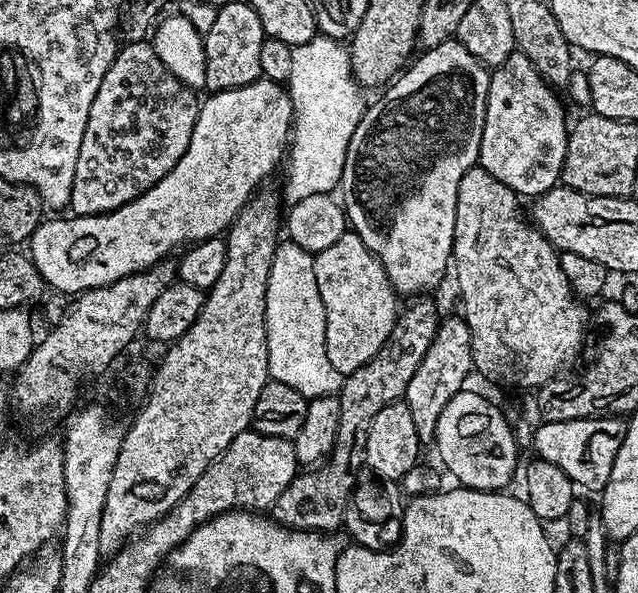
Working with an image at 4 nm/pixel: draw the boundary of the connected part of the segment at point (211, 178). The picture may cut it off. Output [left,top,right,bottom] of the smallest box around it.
[28,79,295,295]

